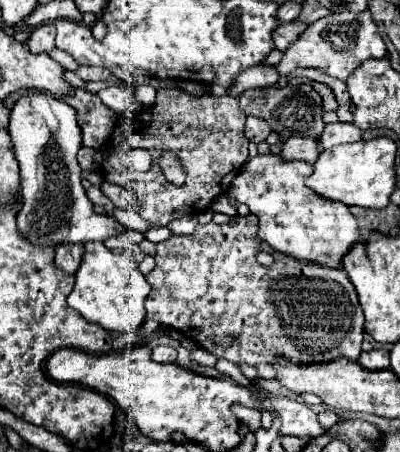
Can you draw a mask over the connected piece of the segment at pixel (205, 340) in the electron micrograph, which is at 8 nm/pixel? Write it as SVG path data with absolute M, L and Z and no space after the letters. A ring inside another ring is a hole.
M252 213L236 217L236 225L198 225L190 235L172 235L168 241L158 243L156 267L146 275L146 281L152 287L152 293L146 299L146 317L182 331L198 347L218 359L228 359L238 365L272 365L276 359L292 363L330 363L342 357L356 361L362 353L364 315L354 285L344 269L302 263L274 251L266 243L256 243L256 217ZM260 251L274 257L272 267L262 267L256 261Z

